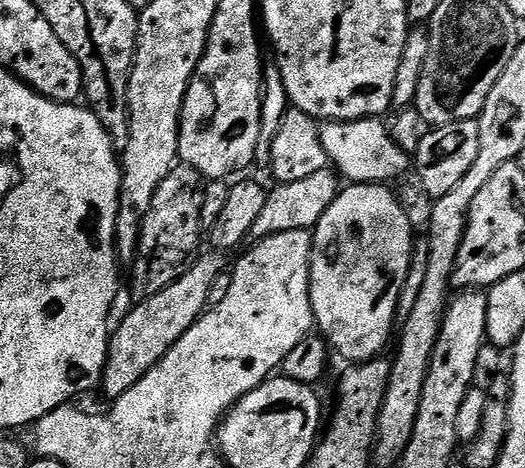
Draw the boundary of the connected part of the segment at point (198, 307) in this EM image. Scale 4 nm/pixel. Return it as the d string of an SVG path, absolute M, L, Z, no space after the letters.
M202 253L197 263L189 269L171 288L163 288L159 296L142 298L136 303L137 307L122 320L116 323L109 340L109 358L105 361L105 373L101 376L100 389L105 390L106 399L112 400L123 396L127 388L139 384L139 380L163 357L169 349L205 313L209 306L211 284L215 284L215 276L226 269L220 253Z

